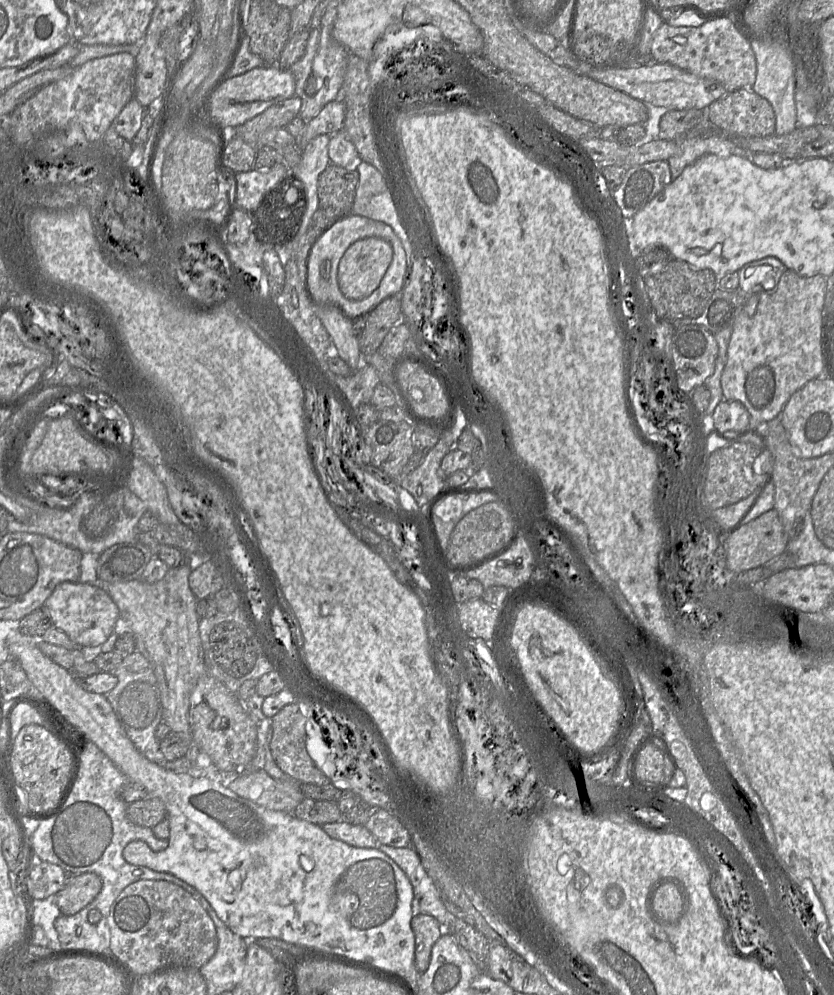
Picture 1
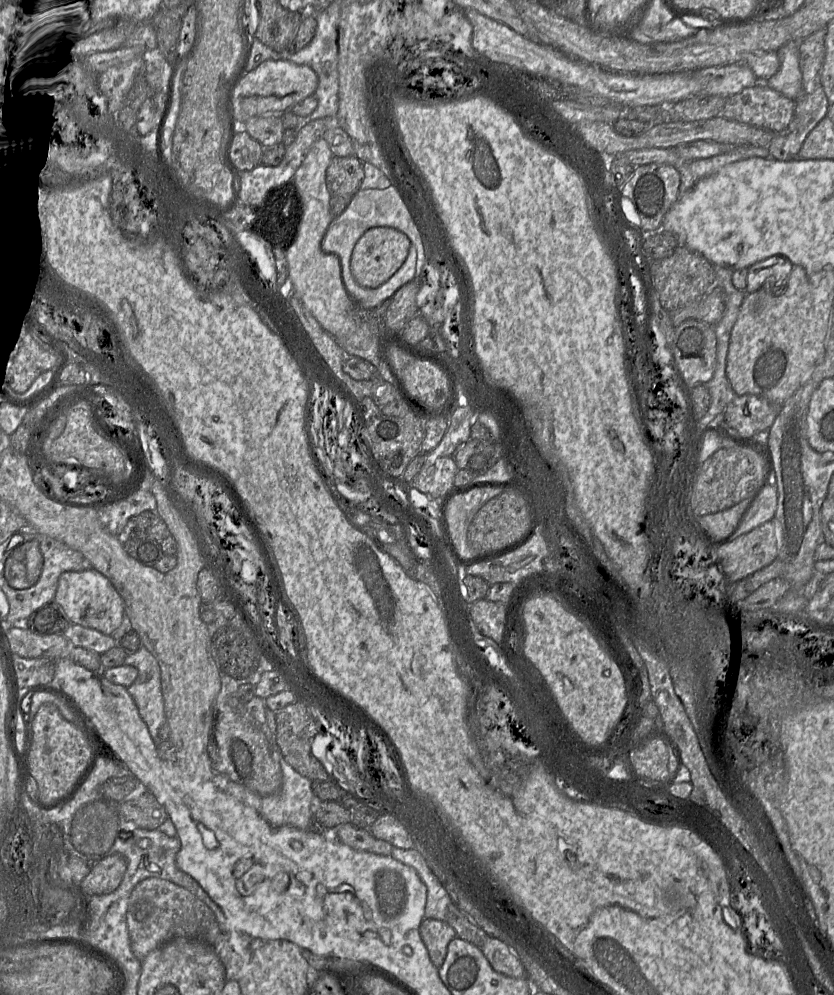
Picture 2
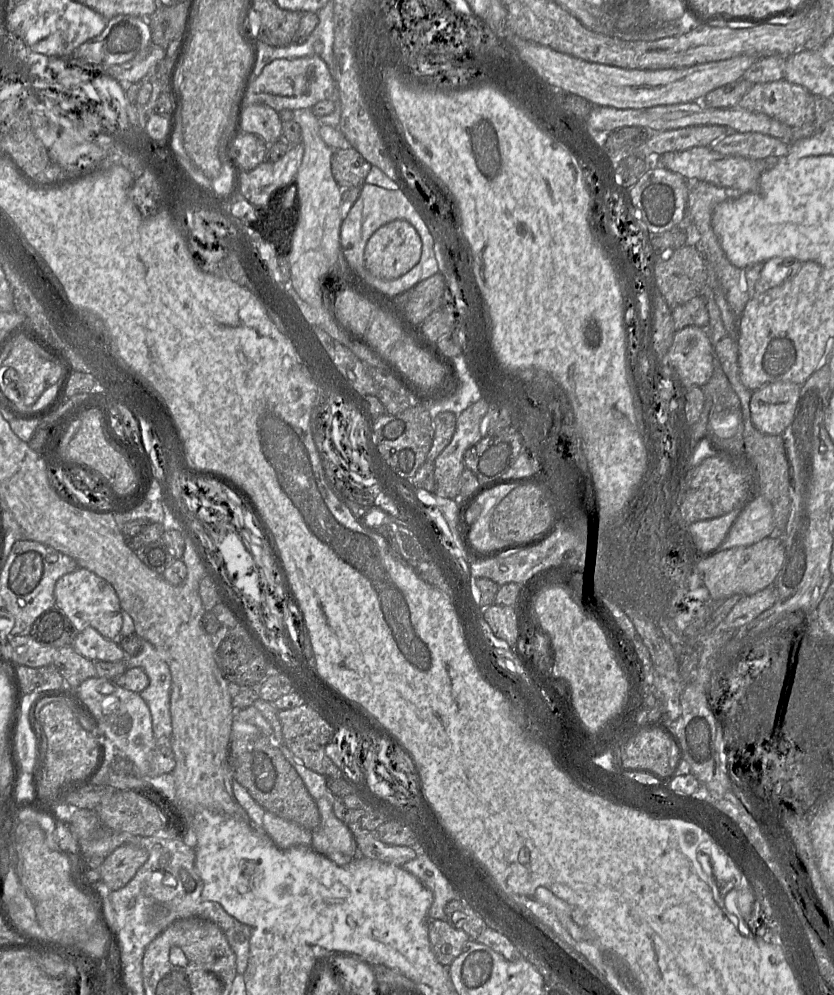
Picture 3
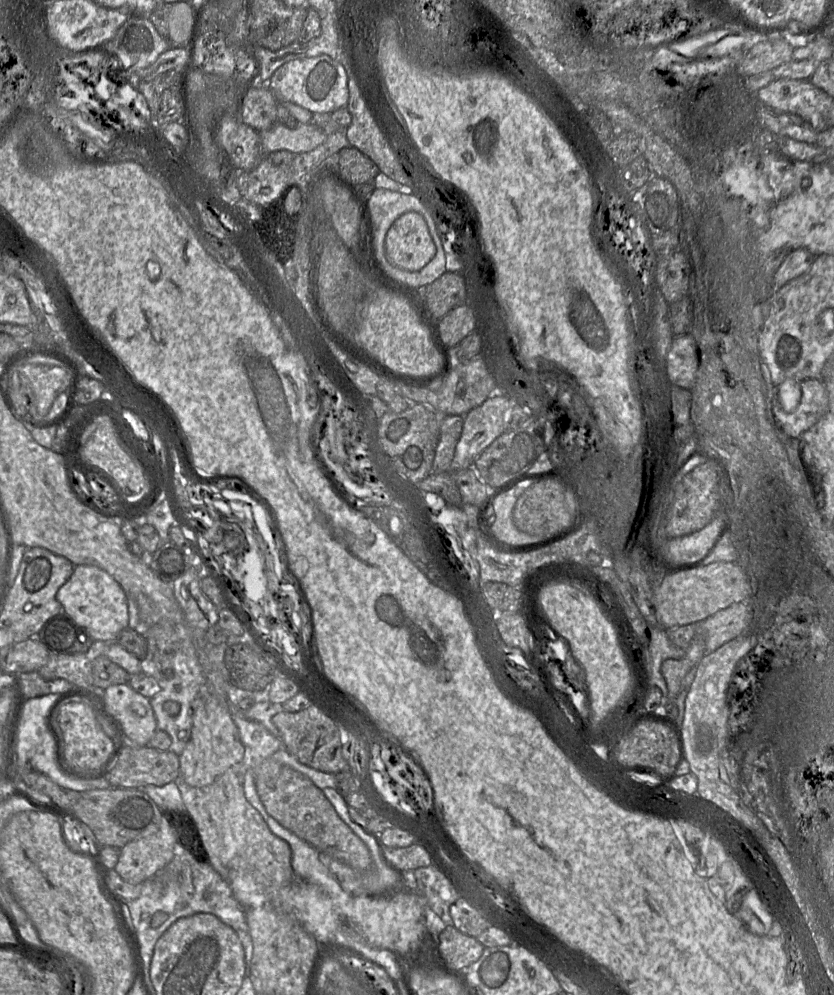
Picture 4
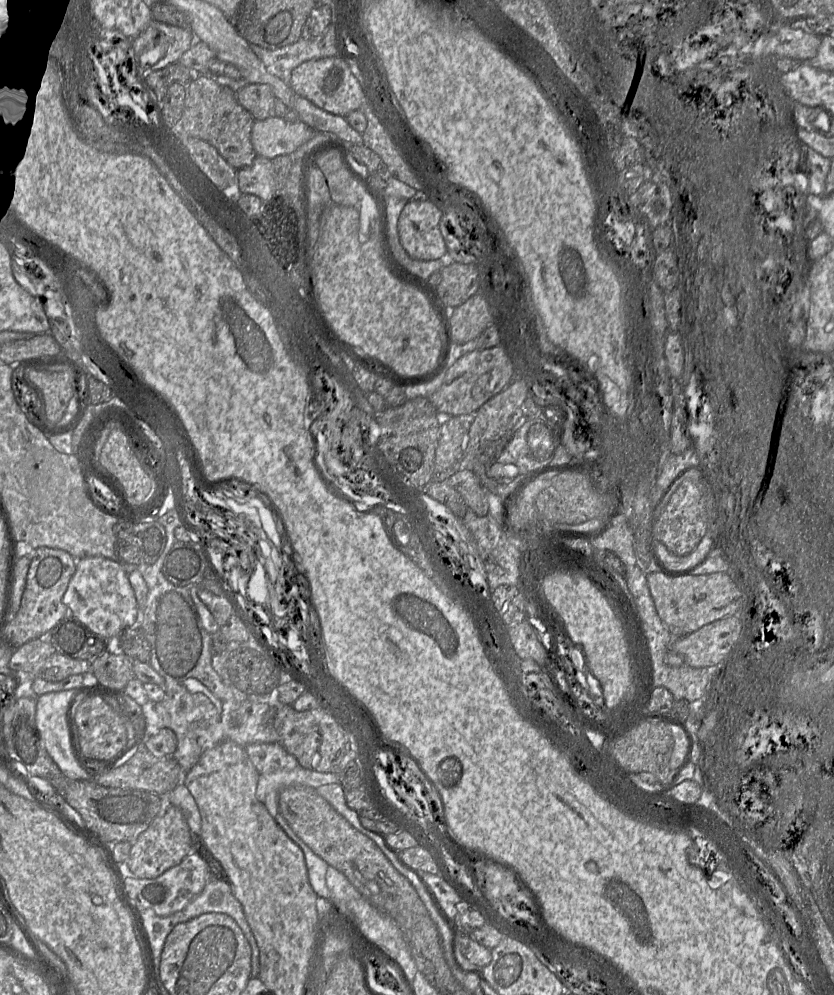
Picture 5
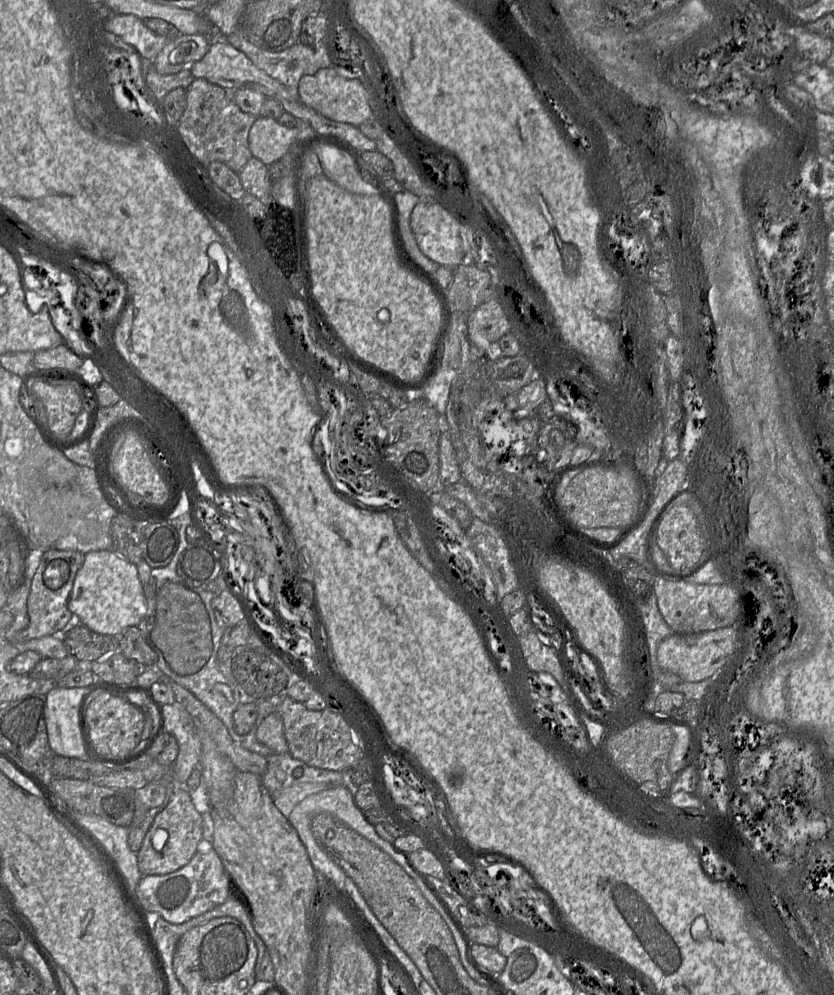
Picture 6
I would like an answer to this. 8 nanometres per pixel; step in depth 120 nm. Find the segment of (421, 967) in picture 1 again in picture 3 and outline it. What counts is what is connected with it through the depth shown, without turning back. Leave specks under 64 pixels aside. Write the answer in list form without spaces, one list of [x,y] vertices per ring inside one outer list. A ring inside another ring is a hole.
[[[432,920],[429,923],[428,936],[436,959],[443,966],[450,966],[462,952],[464,944],[470,939],[463,930],[442,920]]]

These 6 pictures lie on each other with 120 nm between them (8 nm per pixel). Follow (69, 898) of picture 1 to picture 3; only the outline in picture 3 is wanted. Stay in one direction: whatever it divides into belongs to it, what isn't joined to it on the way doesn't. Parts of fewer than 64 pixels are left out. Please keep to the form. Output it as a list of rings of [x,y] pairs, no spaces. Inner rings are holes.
[[[123,844],[108,855],[99,872],[102,881],[111,890],[124,887],[148,860],[149,852],[143,847]]]

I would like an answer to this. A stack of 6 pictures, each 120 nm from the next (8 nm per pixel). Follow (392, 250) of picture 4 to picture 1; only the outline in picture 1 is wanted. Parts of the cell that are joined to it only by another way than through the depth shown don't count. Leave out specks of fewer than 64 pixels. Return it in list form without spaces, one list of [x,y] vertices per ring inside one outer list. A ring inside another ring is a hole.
[[[365,238],[350,245],[338,265],[342,294],[352,301],[368,298],[379,287],[392,255],[391,245],[379,238]]]

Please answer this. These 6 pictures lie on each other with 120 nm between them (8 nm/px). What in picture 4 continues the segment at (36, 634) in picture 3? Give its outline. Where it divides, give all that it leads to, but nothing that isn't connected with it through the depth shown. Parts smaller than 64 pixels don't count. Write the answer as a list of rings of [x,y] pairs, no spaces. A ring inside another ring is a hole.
[[[64,611],[50,618],[38,632],[50,654],[90,654],[94,640]]]

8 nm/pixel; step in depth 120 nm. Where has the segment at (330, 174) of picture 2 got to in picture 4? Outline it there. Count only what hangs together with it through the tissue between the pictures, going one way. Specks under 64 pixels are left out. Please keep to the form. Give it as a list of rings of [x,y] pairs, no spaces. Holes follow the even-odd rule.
[[[348,146],[339,152],[338,172],[350,186],[355,186],[374,180],[380,170],[369,157],[357,148]]]

